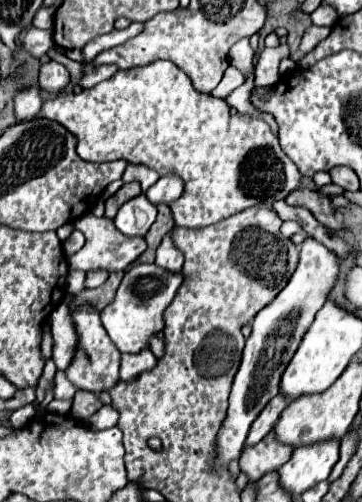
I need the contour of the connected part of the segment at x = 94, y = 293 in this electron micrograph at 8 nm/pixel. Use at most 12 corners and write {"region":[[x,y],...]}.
{"region":[[111,273],[101,287],[81,291],[71,309],[93,305],[103,311],[113,301],[123,273]]}

